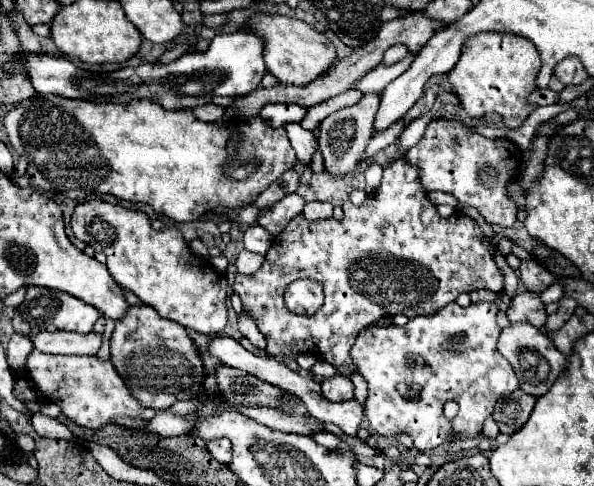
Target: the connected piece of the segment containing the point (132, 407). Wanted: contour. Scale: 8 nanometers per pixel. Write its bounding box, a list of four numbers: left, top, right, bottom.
[26,349,144,429]

